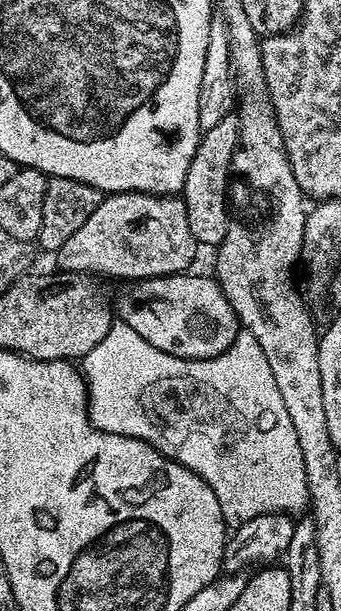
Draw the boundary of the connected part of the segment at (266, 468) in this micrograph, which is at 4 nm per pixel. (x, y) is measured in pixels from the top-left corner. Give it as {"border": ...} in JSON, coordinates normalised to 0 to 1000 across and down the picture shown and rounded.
{"border":[[[340,529],[326,534],[320,548],[308,548],[308,555],[296,555],[296,561],[284,561],[284,568],[273,568],[273,574],[261,574],[255,583],[240,586],[238,609],[255,627],[255,676],[267,681],[267,691],[311,709],[413,718],[481,748],[501,755],[522,755],[528,761],[566,771],[589,784],[601,784],[601,791],[625,797],[625,810],[636,810],[636,823],[648,823],[648,843],[657,853],[710,856],[780,840],[877,843],[903,831],[912,812],[894,784],[894,751],[883,751],[883,725],[871,718],[871,705],[859,705],[859,691],[848,687],[848,673],[836,673],[836,660],[818,656],[812,627],[801,622],[801,607],[789,607],[777,574],[765,574],[765,561],[754,561],[754,555],[742,555],[736,545],[704,542],[695,555],[648,581],[557,591],[540,584],[510,584],[484,574],[460,574],[460,568],[449,568],[449,561],[425,561],[425,555],[413,555],[413,548],[390,542],[390,535]]]}

